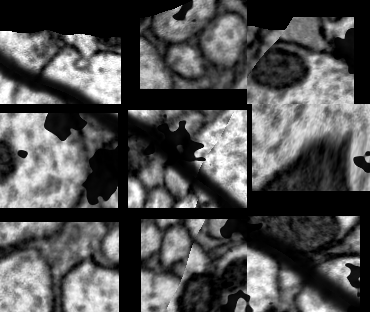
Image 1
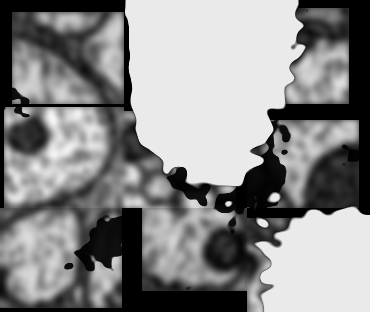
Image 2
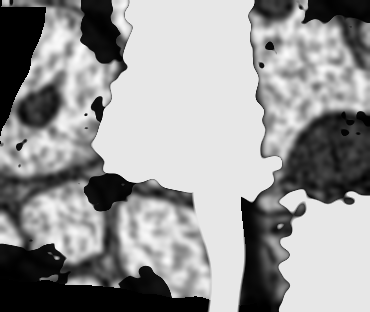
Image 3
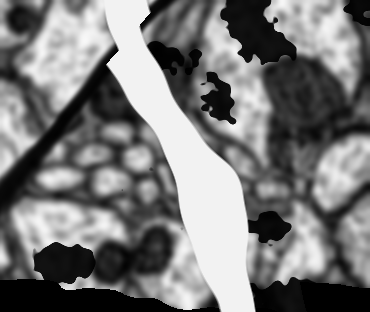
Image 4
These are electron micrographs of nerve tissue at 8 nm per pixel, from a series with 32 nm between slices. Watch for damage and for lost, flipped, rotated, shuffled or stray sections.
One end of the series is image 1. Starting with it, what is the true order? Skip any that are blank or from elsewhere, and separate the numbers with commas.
1, 2, 3, 4

